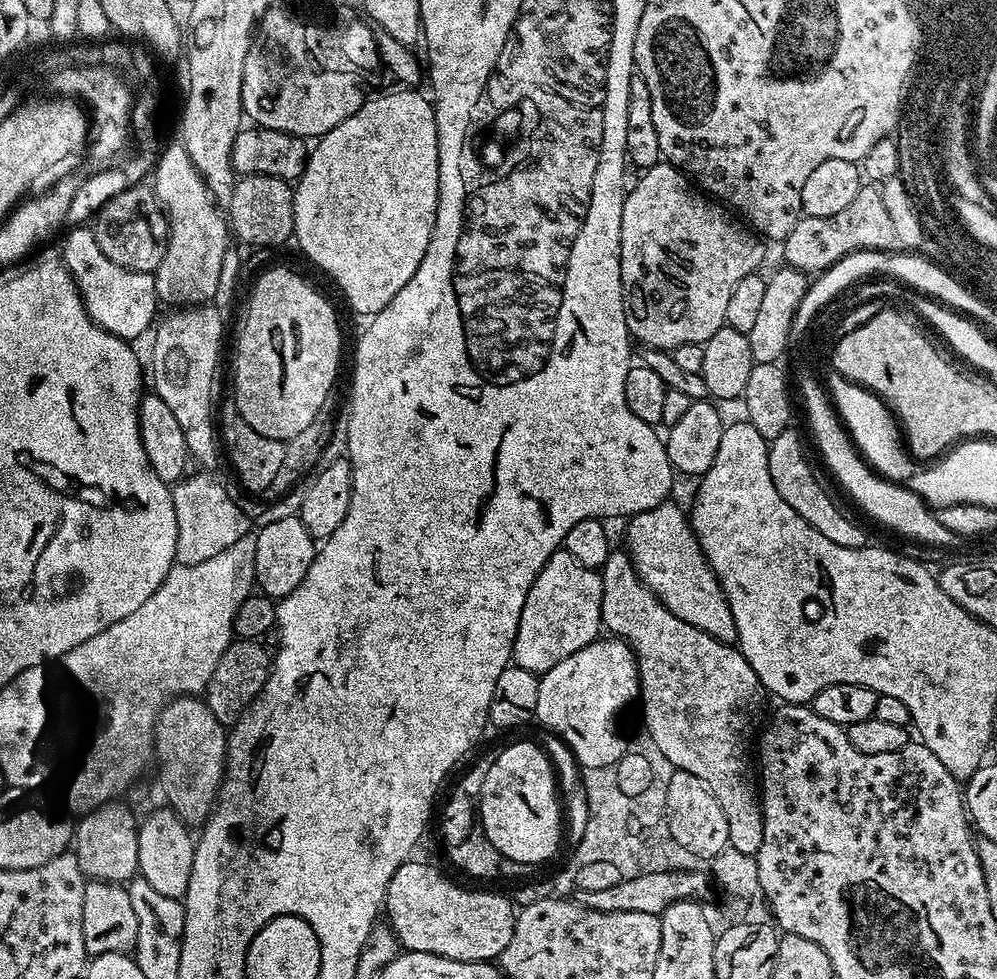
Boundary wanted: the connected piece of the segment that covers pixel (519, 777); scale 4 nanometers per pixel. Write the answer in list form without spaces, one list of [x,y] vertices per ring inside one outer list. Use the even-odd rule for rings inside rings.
[[[520,740],[500,753],[495,753],[495,760],[486,780],[478,789],[478,821],[484,836],[497,848],[501,857],[514,859],[515,862],[543,865],[556,852],[560,844],[560,804],[556,801],[556,780],[552,777],[552,764],[548,756],[536,744]]]

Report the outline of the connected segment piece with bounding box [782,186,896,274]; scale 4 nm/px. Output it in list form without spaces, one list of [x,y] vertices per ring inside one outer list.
[[[861,186],[858,194],[854,194],[854,199],[843,210],[838,210],[838,214],[801,215],[794,230],[790,230],[790,234],[782,241],[783,263],[805,274],[821,274],[852,252],[888,250],[895,244],[894,226],[882,203],[879,187]]]

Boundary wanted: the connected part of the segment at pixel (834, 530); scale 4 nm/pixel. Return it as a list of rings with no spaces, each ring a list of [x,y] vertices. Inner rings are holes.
[[[789,426],[778,438],[770,441],[768,446],[768,461],[770,462],[770,478],[774,478],[774,486],[778,486],[778,494],[818,530],[818,534],[826,534],[830,542],[838,542],[838,546],[863,548],[869,543],[868,536],[828,497],[828,492],[816,481],[808,460],[804,457],[804,448],[800,445],[800,436],[795,427]]]

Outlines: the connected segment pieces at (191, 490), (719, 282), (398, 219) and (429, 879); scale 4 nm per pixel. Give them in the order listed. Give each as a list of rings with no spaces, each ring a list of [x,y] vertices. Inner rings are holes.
[[[200,474],[204,476],[183,477],[172,488],[174,498],[174,514],[178,518],[178,538],[176,539],[176,563],[197,564],[207,562],[222,554],[238,542],[238,538],[249,535],[250,516],[236,505],[236,500],[212,477],[212,474]]]
[[[661,162],[647,169],[641,175],[638,186],[626,193],[622,206],[620,281],[629,337],[644,348],[671,350],[686,346],[686,342],[704,345],[717,330],[725,327],[730,294],[742,278],[753,275],[759,269],[756,267],[764,260],[763,246],[755,231],[745,227],[715,199],[693,187],[688,177],[674,165]]]
[[[420,90],[388,92],[385,96],[365,99],[360,109],[346,122],[334,126],[315,141],[308,153],[308,165],[295,181],[292,193],[294,206],[294,240],[325,272],[332,276],[342,295],[356,312],[371,318],[388,305],[390,298],[414,278],[414,270],[430,246],[436,225],[440,197],[440,163],[436,109],[433,101]]]
[[[409,858],[404,861],[402,867],[396,871],[394,878],[390,878],[390,886],[386,890],[386,898],[384,899],[383,915],[386,917],[386,923],[391,928],[392,933],[396,935],[397,941],[409,952],[425,952],[426,954],[438,954],[442,958],[454,958],[462,962],[485,962],[495,961],[502,954],[502,950],[506,950],[506,945],[510,943],[510,937],[514,935],[514,926],[516,925],[517,909],[507,895],[499,896],[496,892],[475,892],[472,888],[459,888],[452,880],[447,880],[438,869],[432,864],[423,864],[417,858]]]

